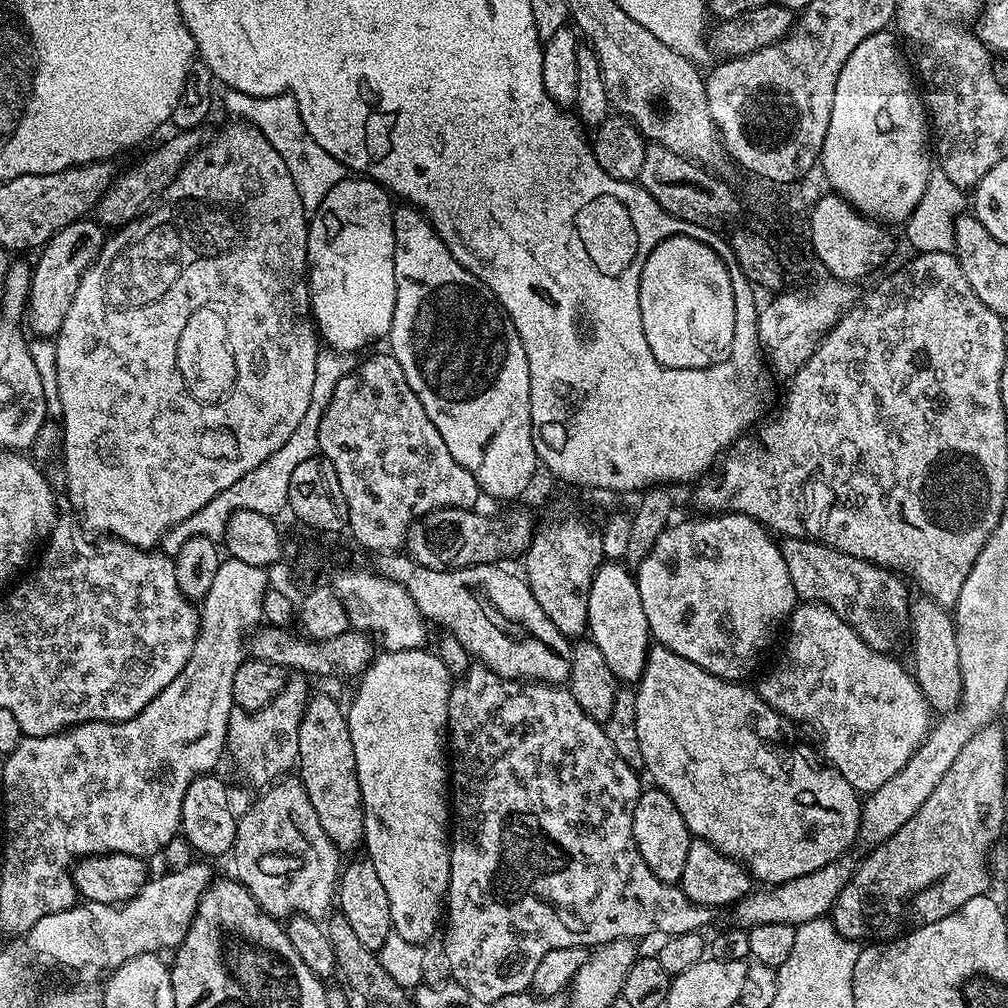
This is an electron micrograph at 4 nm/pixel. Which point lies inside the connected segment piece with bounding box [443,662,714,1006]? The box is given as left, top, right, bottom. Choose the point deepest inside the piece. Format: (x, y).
(542, 855)

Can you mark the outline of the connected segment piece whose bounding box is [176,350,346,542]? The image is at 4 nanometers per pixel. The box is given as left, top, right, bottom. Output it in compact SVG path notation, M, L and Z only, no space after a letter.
M321 351L316 360L314 390L310 394L310 406L306 410L302 422L298 422L298 430L294 430L294 434L290 434L286 446L282 446L274 454L270 454L270 458L266 458L266 462L254 466L254 470L250 470L250 474L238 478L238 482L234 482L234 486L230 486L228 489L222 490L222 494L210 498L210 502L206 502L206 506L202 506L202 510L198 510L190 519L183 520L181 524L176 525L180 536L184 536L187 540L191 536L205 536L206 539L216 542L223 537L226 522L238 510L254 510L258 514L266 514L273 518L279 517L280 511L285 511L290 490L290 477L294 475L294 469L301 462L306 462L306 458L317 455L320 447L318 426L322 422L326 406L334 394L334 386L338 386L338 382L345 374L344 360L345 357L335 351Z

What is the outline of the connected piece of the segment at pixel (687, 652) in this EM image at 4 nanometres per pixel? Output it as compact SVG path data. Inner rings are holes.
M712 514L707 518L700 518L704 520L684 520L681 524L673 523L671 526L664 529L663 534L659 536L654 542L654 546L650 551L648 551L648 557L639 564L639 566L635 569L634 575L636 578L636 585L638 586L638 590L642 594L642 610L646 610L646 622L648 623L648 630L651 636L651 639L655 641L657 645L661 648L669 648L670 650L674 650L674 654L682 654L682 658L686 658L690 662L694 662L694 666L702 666L702 670L706 670L710 674L714 674L718 678L722 678L723 680L734 680L737 682L743 681L744 676L748 676L752 671L755 670L756 667L760 664L760 659L764 656L764 651L767 650L768 647L771 646L772 643L777 640L782 632L782 625L791 617L792 613L796 611L798 607L798 601L796 598L796 591L794 590L794 582L790 582L790 570L786 566L786 558L780 552L779 543L770 535L769 529L765 528L763 524L758 523L757 520L752 519L750 516L738 516L735 514Z

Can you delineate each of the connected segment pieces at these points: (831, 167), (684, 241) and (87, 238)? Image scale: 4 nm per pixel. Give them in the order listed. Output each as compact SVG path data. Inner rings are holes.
M891 31L875 32L870 34L870 38L858 42L858 46L854 46L854 54L846 58L846 66L842 66L838 74L834 106L830 110L830 126L819 159L822 168L824 164L824 176L832 187L829 189L835 195L848 201L869 220L888 226L893 226L899 220L900 223L907 221L918 202L922 202L930 175L930 121L926 115L926 105L918 91L913 69L906 56L904 61L895 39L897 37Z
M671 236L651 251L639 284L642 330L655 360L668 369L708 368L732 346L734 294L728 265L706 241Z
M85 218L67 224L54 238L50 238L43 248L39 249L36 264L31 265L32 281L28 291L26 321L32 327L33 337L54 338L60 332L62 322L66 322L66 313L74 294L78 294L78 284L82 274L96 260L100 248L106 239L106 232L95 219Z

